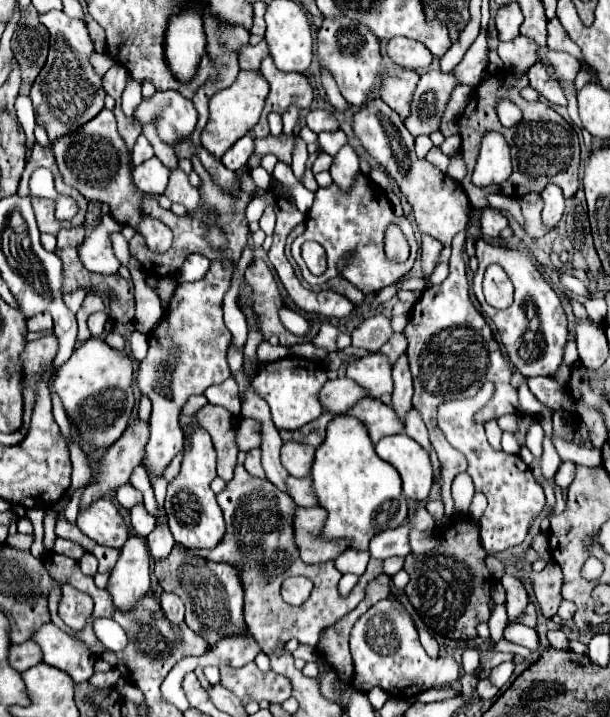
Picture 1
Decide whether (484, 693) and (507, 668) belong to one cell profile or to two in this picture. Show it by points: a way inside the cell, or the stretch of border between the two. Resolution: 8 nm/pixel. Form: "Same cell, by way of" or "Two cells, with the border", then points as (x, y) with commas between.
Two cells, with the border (487, 674), (489, 679), (491, 680), (491, 683), (495, 684), (495, 686), (497, 686), (500, 689)

